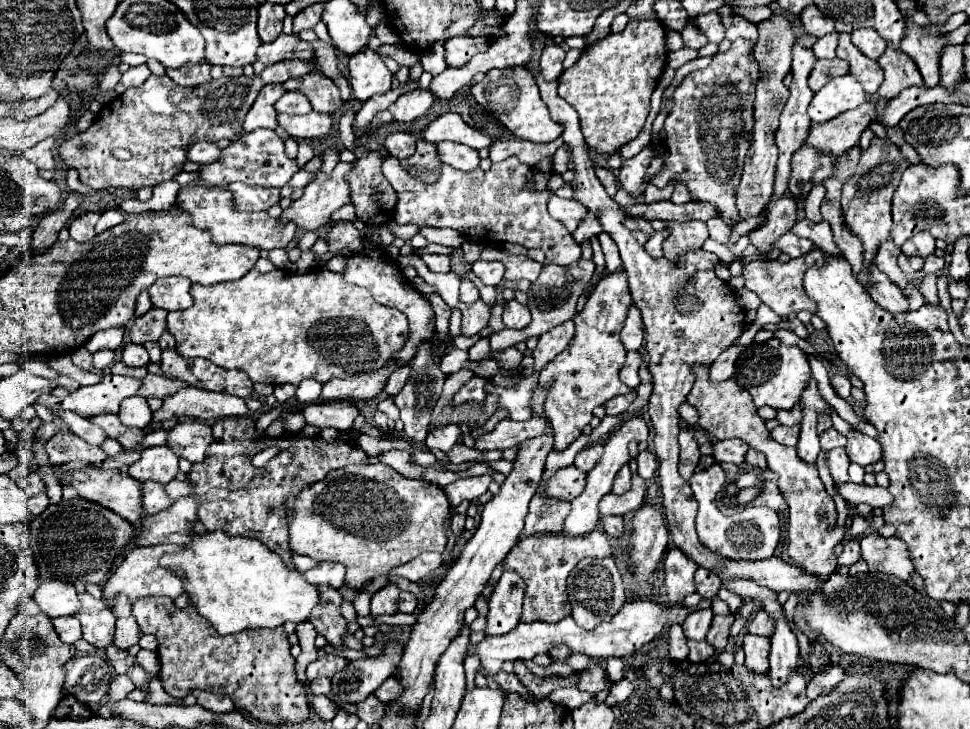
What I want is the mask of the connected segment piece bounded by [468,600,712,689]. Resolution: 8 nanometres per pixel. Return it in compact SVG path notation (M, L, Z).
M634 600L634 602L626 602L622 606L622 610L612 618L612 622L604 622L598 624L598 628L594 632L588 632L584 628L580 628L570 616L568 620L560 620L560 624L544 624L544 622L532 622L532 624L518 624L512 632L504 634L504 636L492 636L492 638L484 638L478 646L470 646L468 654L478 654L480 662L486 670L490 670L486 676L488 686L496 689L498 685L494 682L491 675L496 674L502 664L506 660L532 660L536 654L548 654L548 648L552 648L552 644L568 644L572 648L572 652L582 652L594 658L624 658L630 656L634 652L638 652L644 644L652 642L666 626L672 624L682 624L684 618L696 610L704 610L704 608L712 608L712 600L702 600L698 606L662 606L656 604L652 600Z

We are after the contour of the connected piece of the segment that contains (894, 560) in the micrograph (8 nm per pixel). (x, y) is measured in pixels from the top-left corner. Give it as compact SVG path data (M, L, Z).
M872 534L862 536L860 546L862 558L866 560L870 572L882 572L910 584L912 576L916 574L916 568L912 564L908 546L900 542L900 538L880 538L878 534Z

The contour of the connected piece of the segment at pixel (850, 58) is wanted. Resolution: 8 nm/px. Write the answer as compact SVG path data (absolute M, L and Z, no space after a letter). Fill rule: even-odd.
M840 34L840 42L838 42L838 50L836 56L846 60L850 64L850 74L862 82L864 90L872 96L878 92L880 84L882 84L882 68L878 66L878 62L868 60L858 48L852 46L850 42L850 34Z

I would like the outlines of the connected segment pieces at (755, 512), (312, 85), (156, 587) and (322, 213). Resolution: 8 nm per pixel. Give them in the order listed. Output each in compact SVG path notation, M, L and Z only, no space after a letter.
M712 464L708 470L700 470L690 478L690 488L698 500L698 516L696 516L696 532L700 542L710 550L730 560L764 560L770 558L780 540L780 518L770 508L744 508L732 516L722 514L716 508L716 494L726 482L726 474L720 464Z
M318 72L286 80L284 88L290 92L292 90L304 92L304 96L308 96L308 100L316 112L338 114L342 110L342 100L340 100L340 92L338 92L336 84Z
M162 544L162 546L146 546L146 548L132 548L128 552L128 556L124 558L124 562L114 570L114 574L106 580L106 584L102 586L102 600L108 608L114 606L114 598L120 594L126 594L128 602L134 604L136 598L142 596L168 596L168 598L176 598L180 596L182 584L178 576L172 576L172 572L168 572L166 568L158 566L158 560L162 554L166 552L178 552L184 546L176 546L176 544Z
M338 162L332 176L318 174L318 180L304 188L304 194L280 214L278 222L292 222L304 230L318 230L326 226L330 222L330 214L350 202L348 182L344 180L344 176L352 172L350 168L352 164Z

